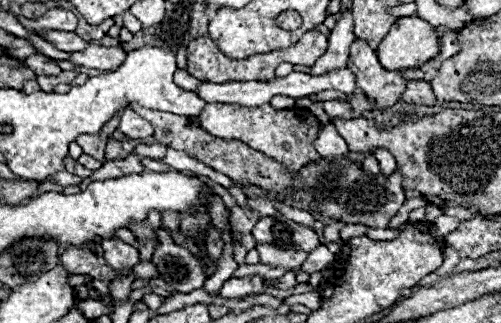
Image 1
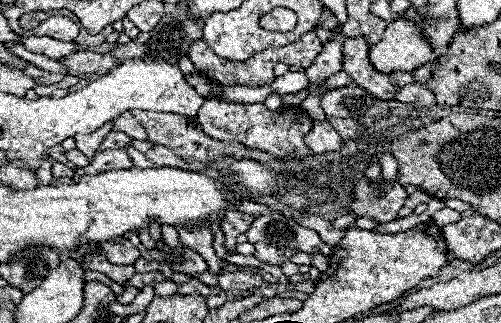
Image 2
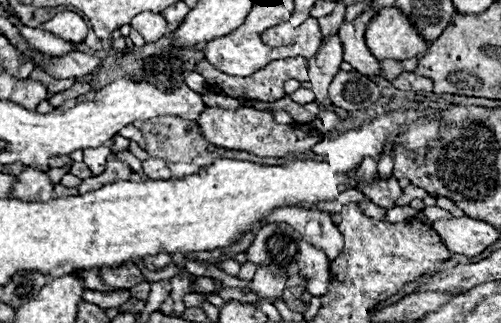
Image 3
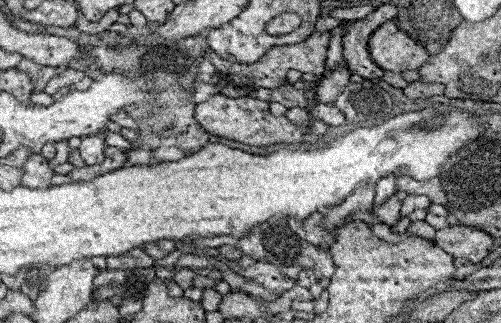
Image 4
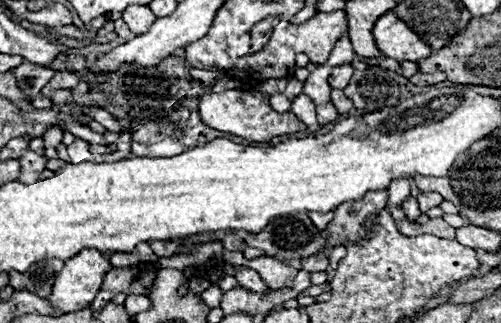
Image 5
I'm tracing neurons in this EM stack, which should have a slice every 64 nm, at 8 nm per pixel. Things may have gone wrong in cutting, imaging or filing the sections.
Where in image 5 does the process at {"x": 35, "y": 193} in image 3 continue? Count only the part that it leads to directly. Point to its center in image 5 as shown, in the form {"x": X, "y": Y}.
{"x": 31, "y": 164}

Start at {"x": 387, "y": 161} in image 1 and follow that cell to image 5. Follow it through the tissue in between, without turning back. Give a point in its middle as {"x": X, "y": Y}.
{"x": 397, "y": 192}

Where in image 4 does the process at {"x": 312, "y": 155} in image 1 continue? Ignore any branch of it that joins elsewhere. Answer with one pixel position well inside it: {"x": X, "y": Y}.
{"x": 247, "y": 120}

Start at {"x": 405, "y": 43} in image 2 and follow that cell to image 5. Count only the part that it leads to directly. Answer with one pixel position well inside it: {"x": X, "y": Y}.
{"x": 394, "y": 38}

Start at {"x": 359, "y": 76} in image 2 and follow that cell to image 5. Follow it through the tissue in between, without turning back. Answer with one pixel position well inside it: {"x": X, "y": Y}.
{"x": 362, "y": 13}

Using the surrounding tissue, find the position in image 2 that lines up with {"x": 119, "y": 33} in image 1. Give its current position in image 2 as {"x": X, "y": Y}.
{"x": 118, "y": 39}

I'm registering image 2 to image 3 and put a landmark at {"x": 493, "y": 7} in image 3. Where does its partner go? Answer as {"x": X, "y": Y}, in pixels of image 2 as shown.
{"x": 496, "y": 23}

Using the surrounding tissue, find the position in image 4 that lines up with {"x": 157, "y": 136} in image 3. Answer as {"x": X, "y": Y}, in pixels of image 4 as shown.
{"x": 156, "y": 124}

